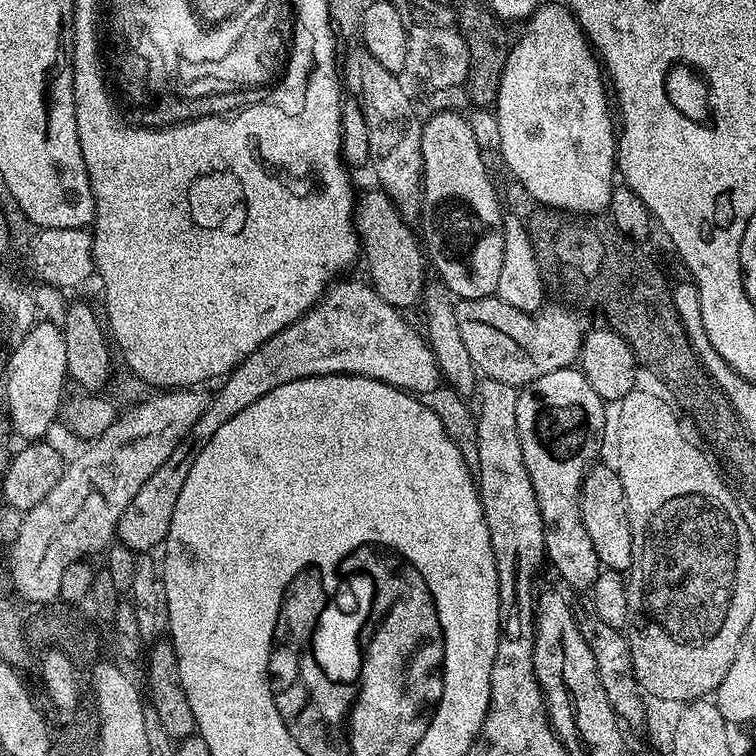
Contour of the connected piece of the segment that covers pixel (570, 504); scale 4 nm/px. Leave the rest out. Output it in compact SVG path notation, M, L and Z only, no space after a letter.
M576 366L542 374L542 378L525 384L518 392L518 438L522 442L522 458L526 462L534 494L538 498L538 510L542 514L546 560L549 565L552 563L556 567L557 574L570 587L584 593L592 589L602 570L598 554L594 551L594 542L590 542L590 534L586 534L586 526L582 526L580 487L584 475L598 460L596 455L600 452L604 408L606 402L596 393L594 386L586 382L583 372Z

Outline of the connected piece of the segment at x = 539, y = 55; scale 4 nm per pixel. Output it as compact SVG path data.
M546 2L537 8L531 16L528 17L523 25L524 33L520 36L520 41L513 43L508 49L508 57L506 58L506 66L500 75L500 85L498 86L498 94L496 95L496 103L494 105L494 113L496 112L496 132L500 135L500 144L498 140L498 150L503 155L503 163L510 162L512 168L519 172L521 179L528 184L532 192L539 196L542 200L547 200L551 204L560 204L568 208L583 209L591 211L604 207L605 200L614 200L614 190L612 190L612 179L618 176L618 161L616 158L616 150L618 147L618 132L612 128L612 116L614 120L614 112L608 109L608 100L610 104L610 92L606 87L606 76L602 71L602 65L592 47L588 43L584 30L576 20L571 8L567 3L552 4Z

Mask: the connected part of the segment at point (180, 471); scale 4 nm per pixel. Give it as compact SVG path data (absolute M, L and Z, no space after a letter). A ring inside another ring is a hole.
M363 279L343 280L333 283L320 303L302 319L262 342L254 354L250 354L233 372L223 377L216 397L208 400L205 412L193 428L181 438L166 462L142 483L138 494L126 506L115 533L123 547L143 554L163 545L168 539L170 518L174 518L178 494L182 494L182 486L194 466L194 458L198 458L202 446L214 438L226 421L234 418L238 410L246 410L250 402L258 402L262 394L270 394L270 390L286 386L286 382L294 382L298 378L333 374L374 378L413 394L441 387L440 367L436 364L431 346L417 329L416 333L400 317L403 316L401 309L386 303L372 289L371 283Z

